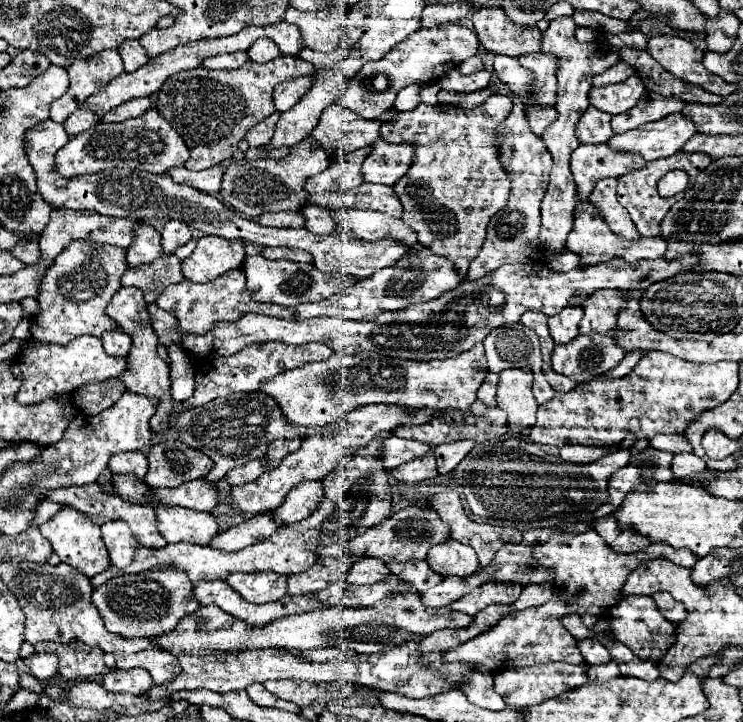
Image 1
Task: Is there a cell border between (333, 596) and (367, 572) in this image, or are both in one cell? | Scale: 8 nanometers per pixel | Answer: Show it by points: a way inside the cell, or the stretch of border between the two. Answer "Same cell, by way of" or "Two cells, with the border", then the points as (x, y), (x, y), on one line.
Two cells, with the border (347, 581), (351, 582), (351, 584), (358, 585), (373, 585), (376, 583), (385, 584), (386, 579), (391, 575)

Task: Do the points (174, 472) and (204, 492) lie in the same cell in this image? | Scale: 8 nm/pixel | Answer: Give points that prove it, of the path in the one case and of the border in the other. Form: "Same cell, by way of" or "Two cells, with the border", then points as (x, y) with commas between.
Two cells, with the border (151, 488), (176, 488), (177, 486), (184, 484), (185, 482), (190, 482), (198, 479), (205, 479)

